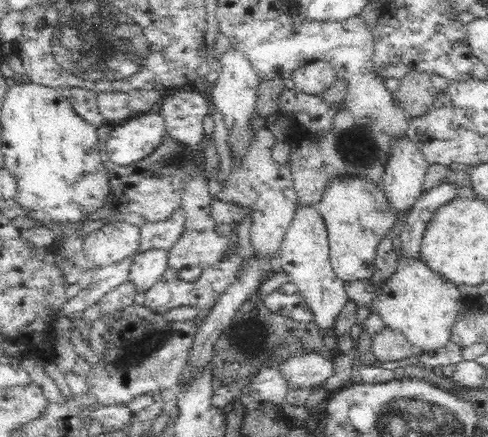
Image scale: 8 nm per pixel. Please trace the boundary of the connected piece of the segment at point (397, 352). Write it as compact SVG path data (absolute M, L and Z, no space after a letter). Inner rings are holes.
M388 326L380 333L376 333L371 340L371 351L375 359L381 362L400 361L418 354L417 349L408 342L406 336Z

